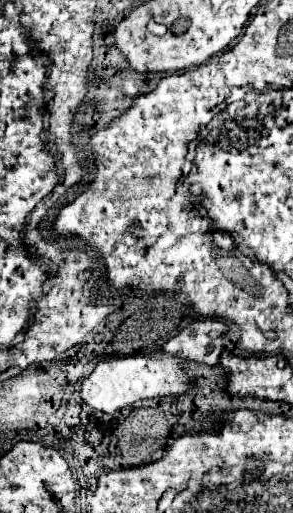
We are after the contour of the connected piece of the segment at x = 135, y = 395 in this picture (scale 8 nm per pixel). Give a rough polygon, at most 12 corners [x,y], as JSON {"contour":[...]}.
{"contour":[[115,357],[81,395],[111,413],[139,399],[191,391],[175,357]]}

